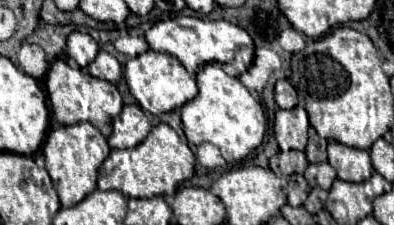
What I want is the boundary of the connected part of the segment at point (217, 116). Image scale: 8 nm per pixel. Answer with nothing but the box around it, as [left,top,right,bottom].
[182,64,266,162]

